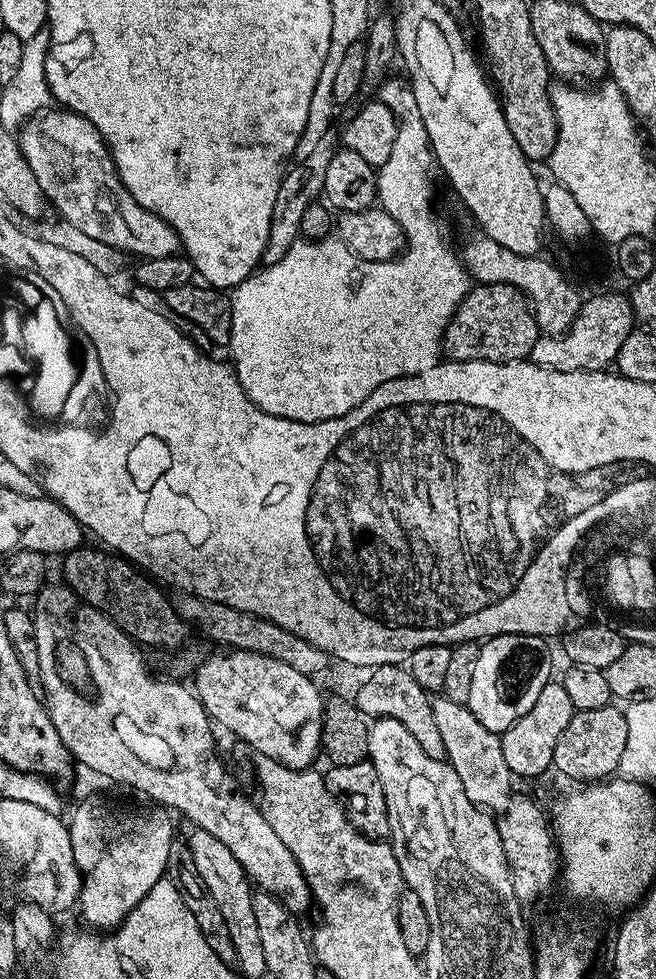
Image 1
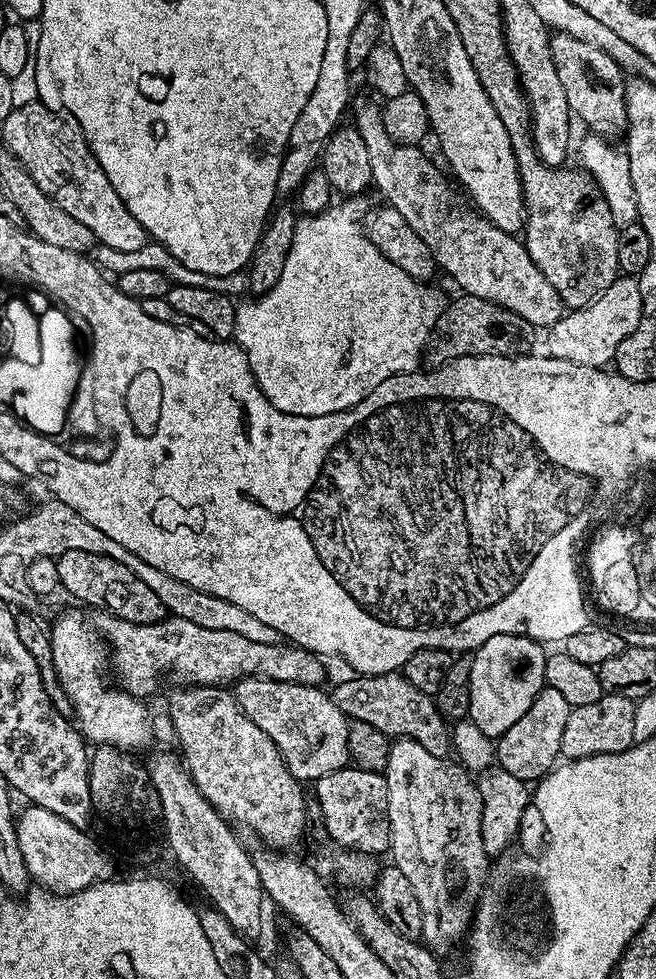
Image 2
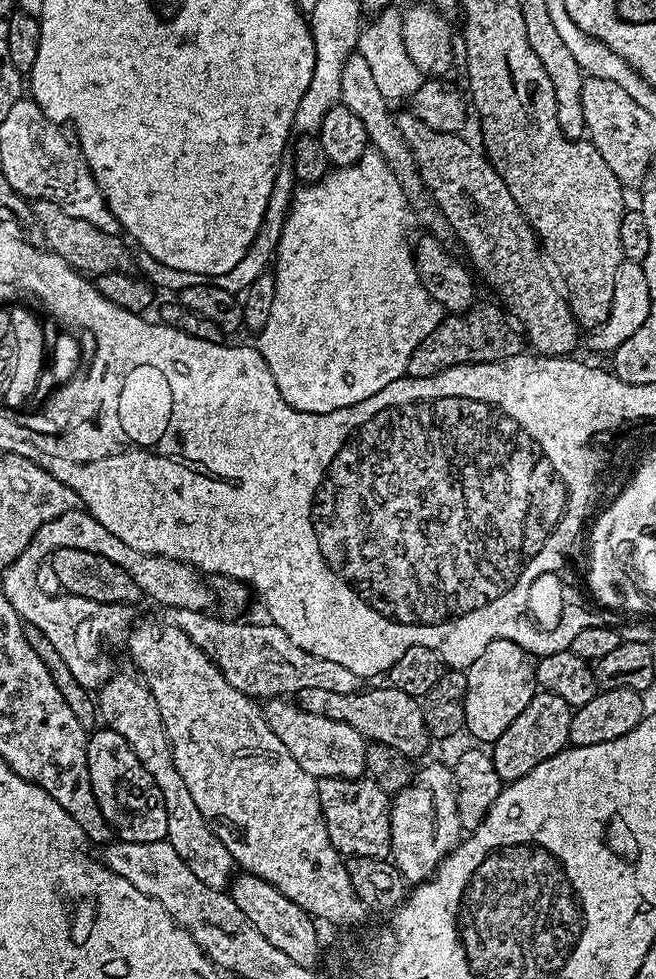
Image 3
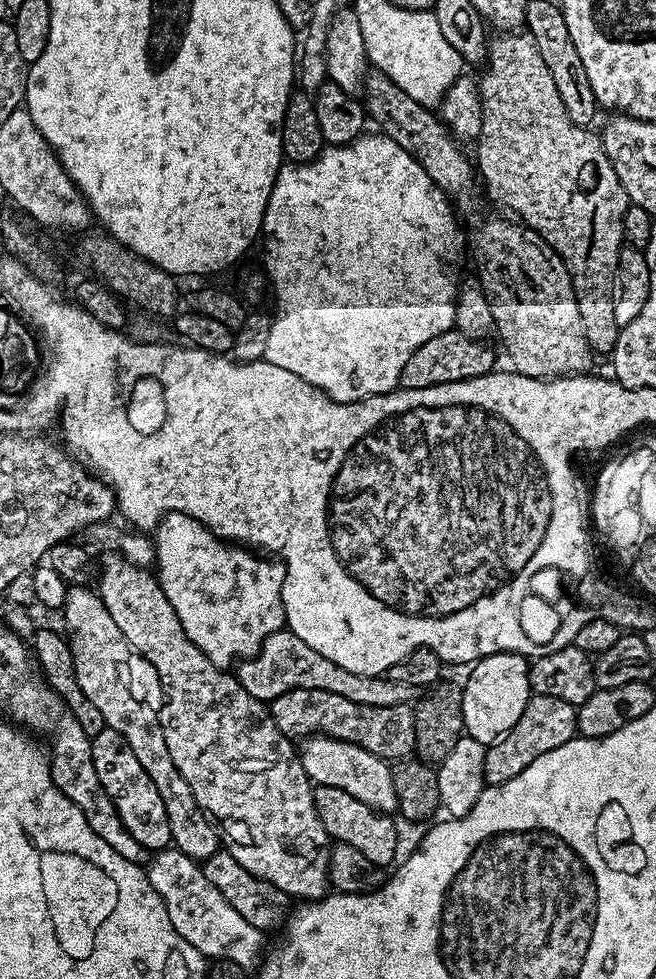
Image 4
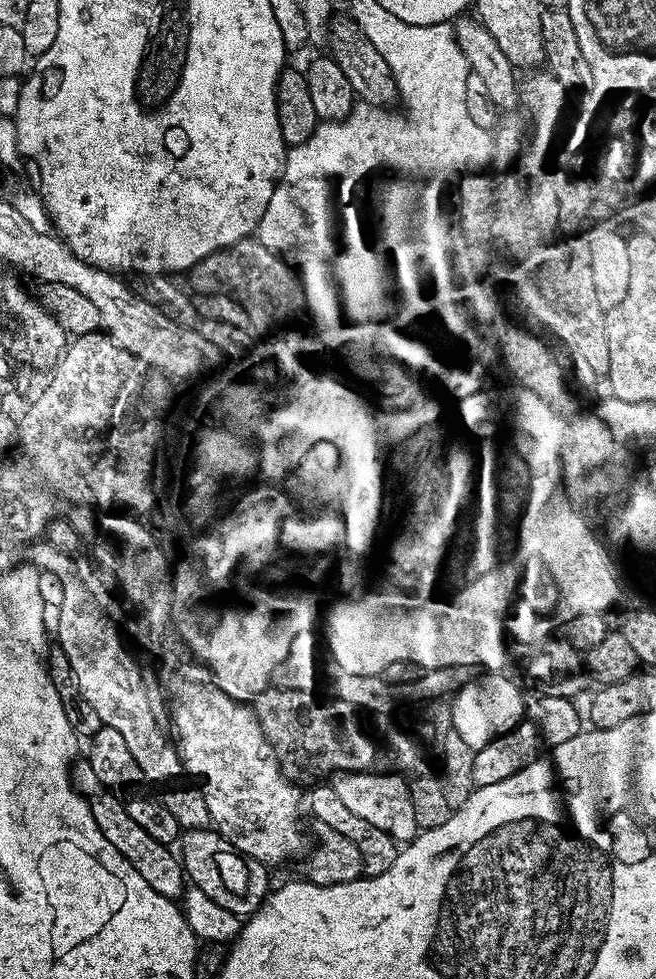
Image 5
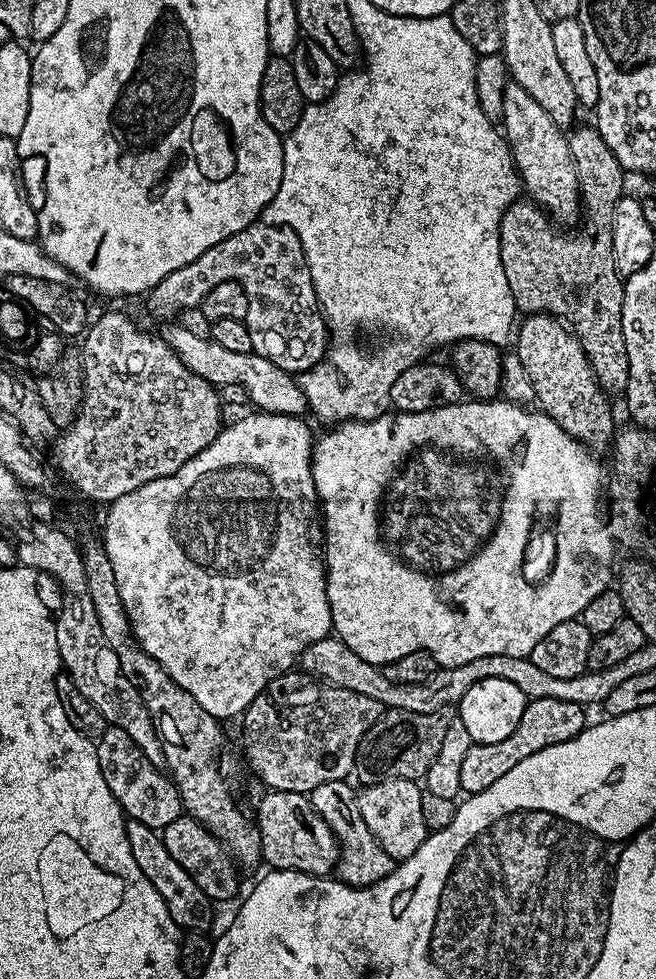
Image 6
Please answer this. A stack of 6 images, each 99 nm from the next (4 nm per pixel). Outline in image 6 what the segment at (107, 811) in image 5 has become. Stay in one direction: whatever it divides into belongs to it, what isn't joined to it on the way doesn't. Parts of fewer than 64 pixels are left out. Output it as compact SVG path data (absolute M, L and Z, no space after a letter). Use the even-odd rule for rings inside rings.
M131 819L127 821L127 825L130 854L134 854L134 862L138 862L142 874L150 878L150 886L154 886L158 894L162 894L166 910L170 910L170 918L174 918L174 922L182 930L207 933L212 924L212 899L202 894L202 886L198 886L198 882L194 882L194 878L190 878L186 870L182 870L182 865L172 857L170 850L166 850L163 835L159 831Z

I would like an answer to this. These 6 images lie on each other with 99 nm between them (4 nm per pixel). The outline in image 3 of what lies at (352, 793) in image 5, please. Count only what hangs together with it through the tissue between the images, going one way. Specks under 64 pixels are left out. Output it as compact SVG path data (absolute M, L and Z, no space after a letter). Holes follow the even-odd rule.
M288 698L269 699L262 711L270 730L282 738L286 750L294 754L294 762L298 762L306 774L317 778L344 776L348 780L359 780L365 775L368 744L354 726L346 726L346 722L338 722L322 714L301 712L299 703Z

